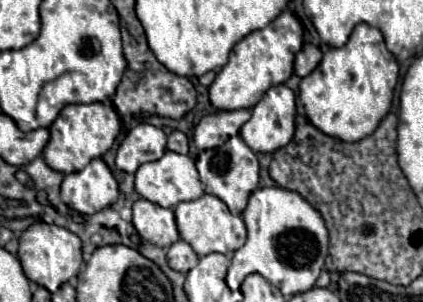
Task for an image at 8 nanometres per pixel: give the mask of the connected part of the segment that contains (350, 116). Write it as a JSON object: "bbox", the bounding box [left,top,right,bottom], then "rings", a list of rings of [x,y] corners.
{"bbox":[298,23,399,143],"rings":[[[359,23],[343,47],[329,49],[317,69],[301,79],[298,111],[329,137],[349,143],[361,141],[389,113],[397,79],[399,65],[387,51],[381,31]]]}

